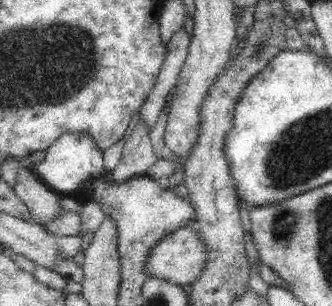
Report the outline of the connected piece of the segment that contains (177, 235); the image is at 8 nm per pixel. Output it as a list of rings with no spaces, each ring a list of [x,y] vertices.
[[[188,227],[176,228],[156,243],[146,259],[146,276],[188,287],[206,263],[206,248]]]

